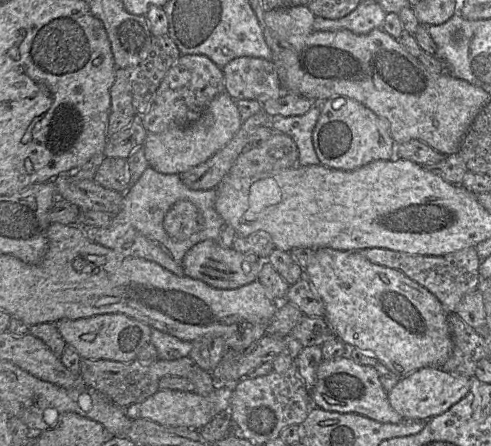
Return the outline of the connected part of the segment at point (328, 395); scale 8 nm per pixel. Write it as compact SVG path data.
M346 355L331 360L322 360L317 369L316 383L310 391L310 398L312 406L326 411L356 413L381 423L397 424L404 421L402 416L390 405L388 392L383 388L377 370L372 366L358 364Z

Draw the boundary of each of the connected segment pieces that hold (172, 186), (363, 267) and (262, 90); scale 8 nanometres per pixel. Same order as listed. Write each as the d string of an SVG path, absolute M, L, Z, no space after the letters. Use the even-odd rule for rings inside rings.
M148 167L138 181L123 193L120 211L112 216L111 224L107 228L98 230L95 242L123 256L152 261L177 276L185 276L182 261L189 249L208 239L219 243L220 232L225 222L215 210L216 197L215 189L191 190L178 174L163 174ZM180 200L190 201L199 209L203 217L203 227L184 241L174 241L165 231L163 221L167 211Z
M320 248L313 251L304 276L324 303L324 318L345 345L359 348L382 362L400 379L423 367L442 367L450 358L453 342L447 322L448 312L439 300L402 272L370 262L357 251Z
M238 57L223 68L224 91L234 100L256 100L263 104L278 99L282 86L273 61Z

